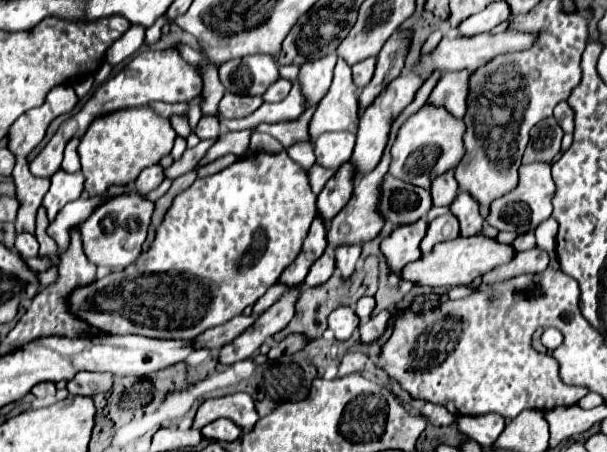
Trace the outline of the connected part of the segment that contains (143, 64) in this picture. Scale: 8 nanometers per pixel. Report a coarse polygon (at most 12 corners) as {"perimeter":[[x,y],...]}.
{"perimeter":[[177,48],[143,50],[29,162],[61,168],[69,138],[107,112],[191,102],[203,80]]}

